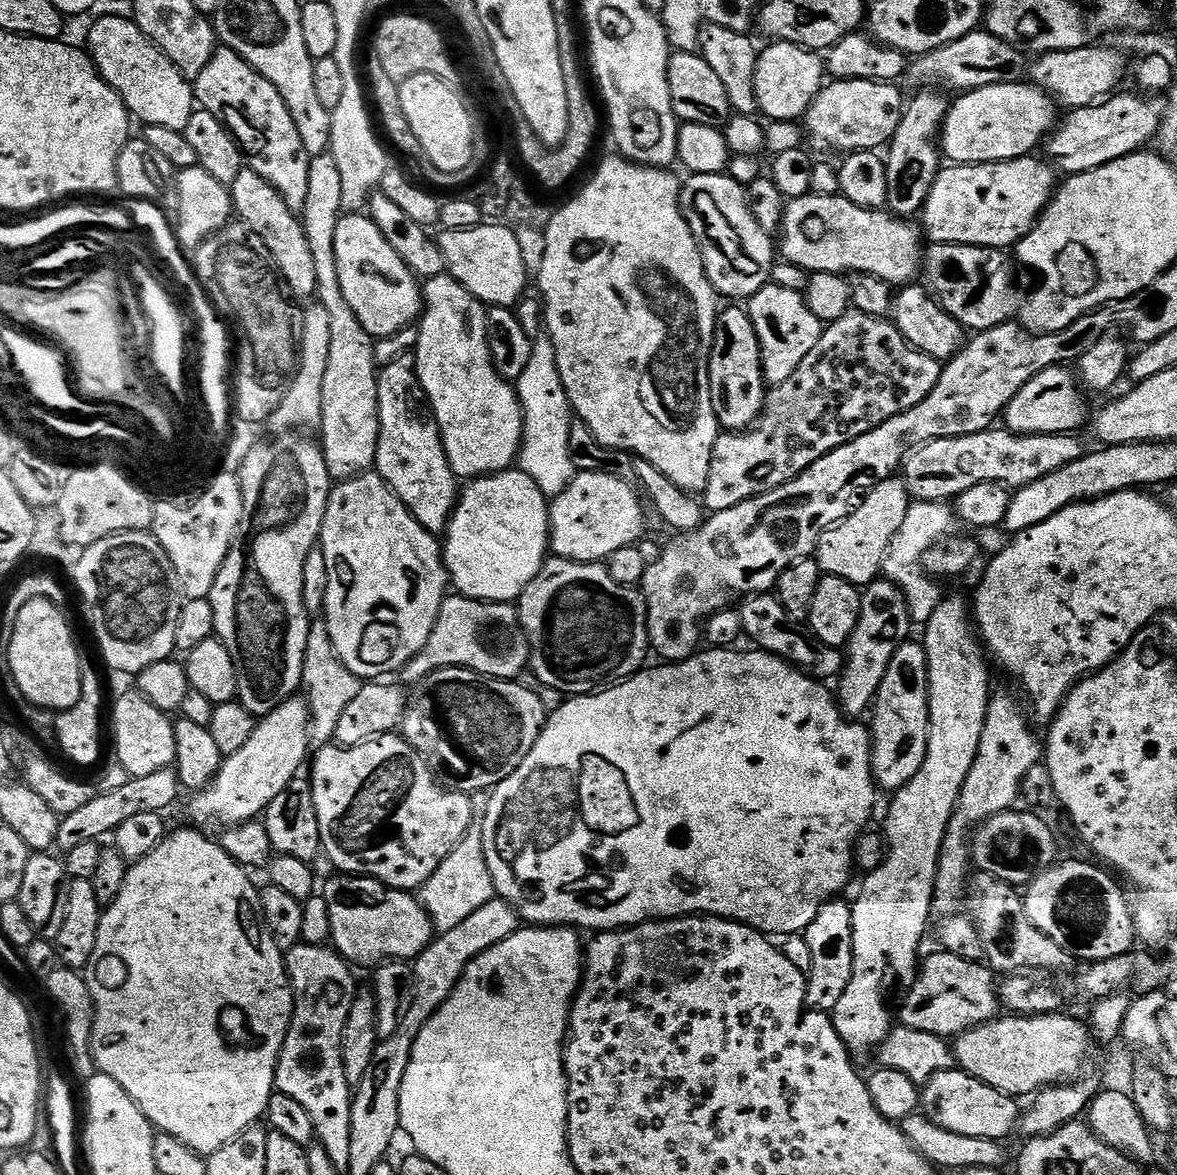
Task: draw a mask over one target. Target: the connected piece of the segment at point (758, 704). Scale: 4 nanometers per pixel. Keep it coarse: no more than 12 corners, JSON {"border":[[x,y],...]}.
{"border":[[769,652],[565,699],[491,789],[525,925],[803,933],[872,738]]}

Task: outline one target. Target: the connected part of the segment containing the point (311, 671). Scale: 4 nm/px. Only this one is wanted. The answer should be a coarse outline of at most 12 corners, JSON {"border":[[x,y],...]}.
{"border":[[323,619],[308,629],[302,692],[310,740],[327,745],[361,677],[336,657]]}

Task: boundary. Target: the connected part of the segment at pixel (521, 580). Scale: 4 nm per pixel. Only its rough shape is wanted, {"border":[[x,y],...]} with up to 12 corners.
{"border":[[519,470],[465,483],[450,584],[519,601],[550,552],[550,500]]}

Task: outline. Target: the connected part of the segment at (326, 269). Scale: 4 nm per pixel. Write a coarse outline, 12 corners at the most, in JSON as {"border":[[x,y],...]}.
{"border":[[311,157],[302,223],[330,314],[318,436],[336,482],[375,465],[374,340],[338,282],[338,166]]}

